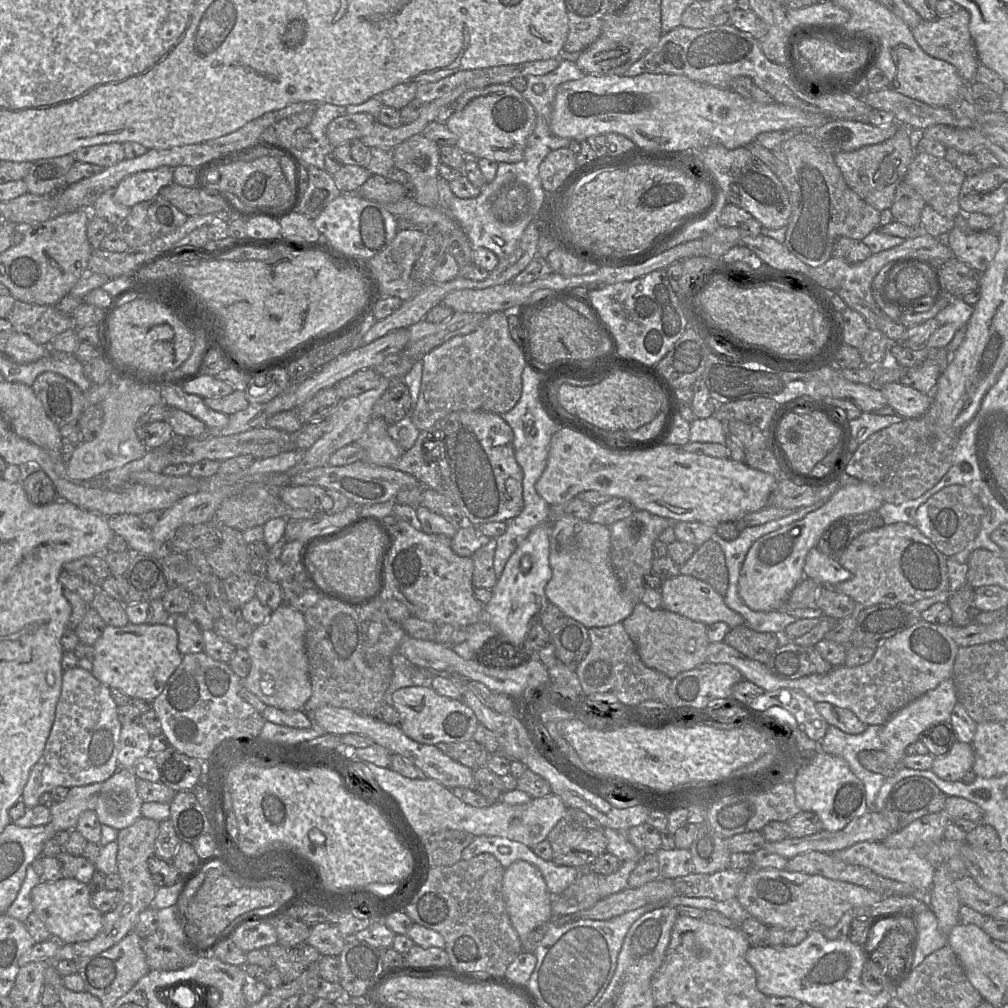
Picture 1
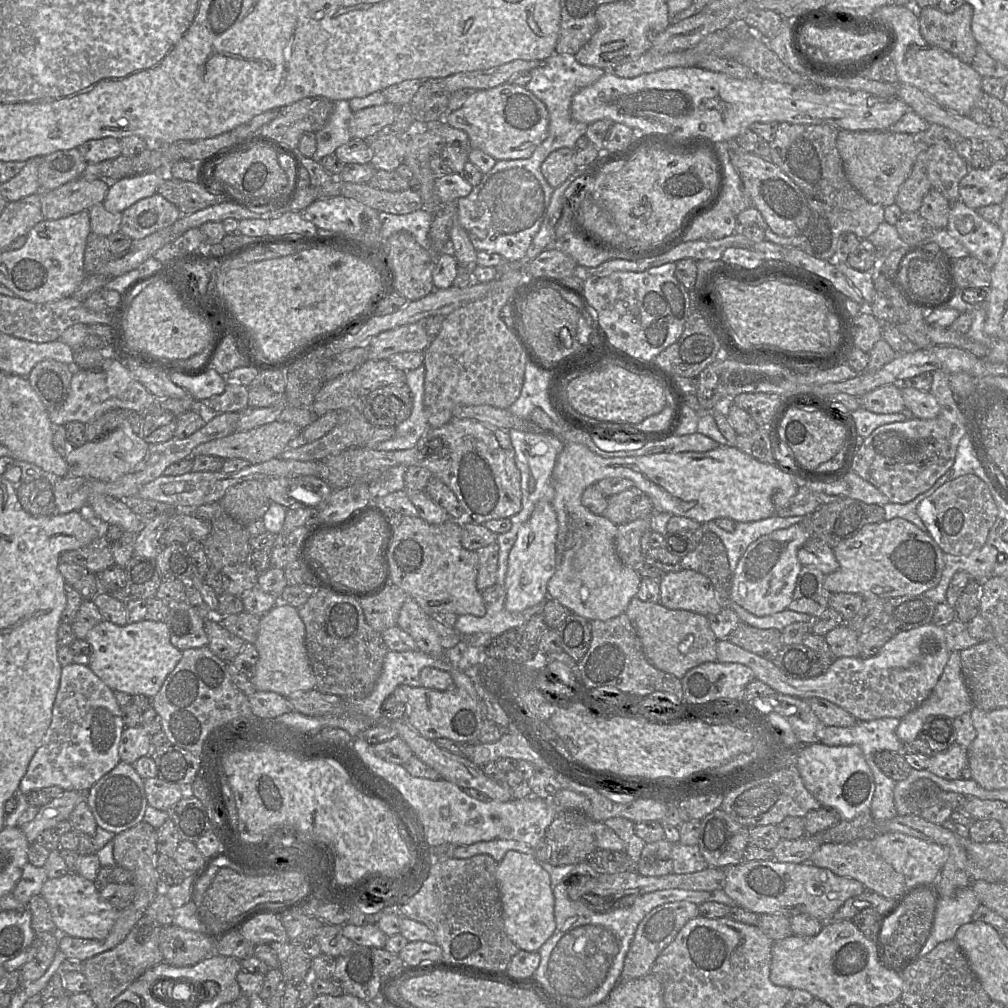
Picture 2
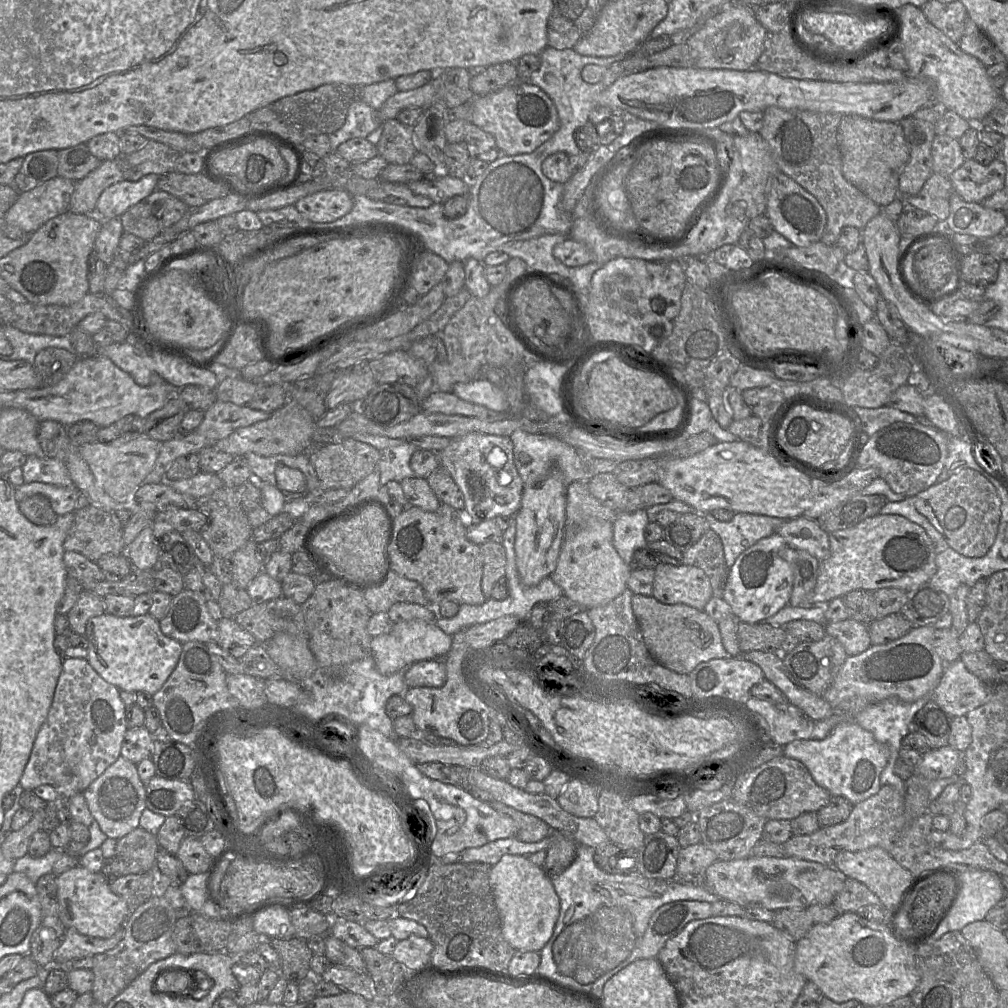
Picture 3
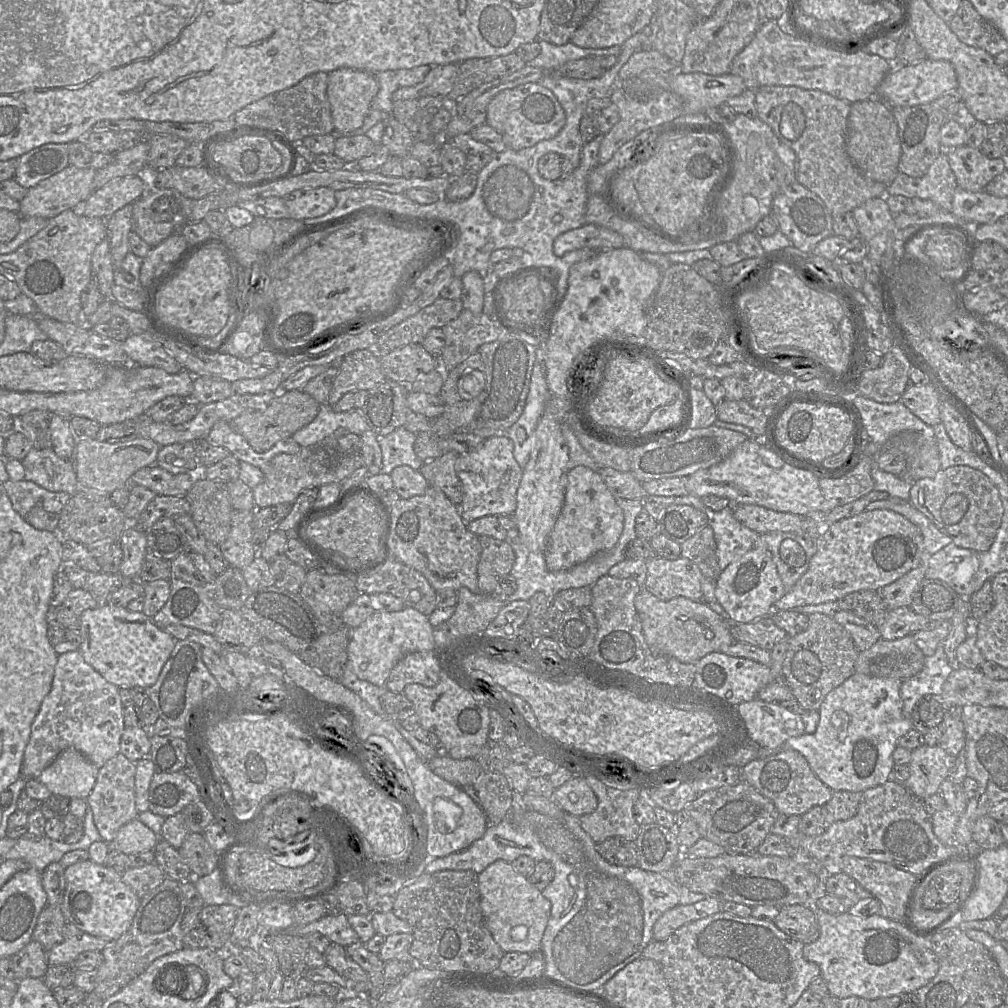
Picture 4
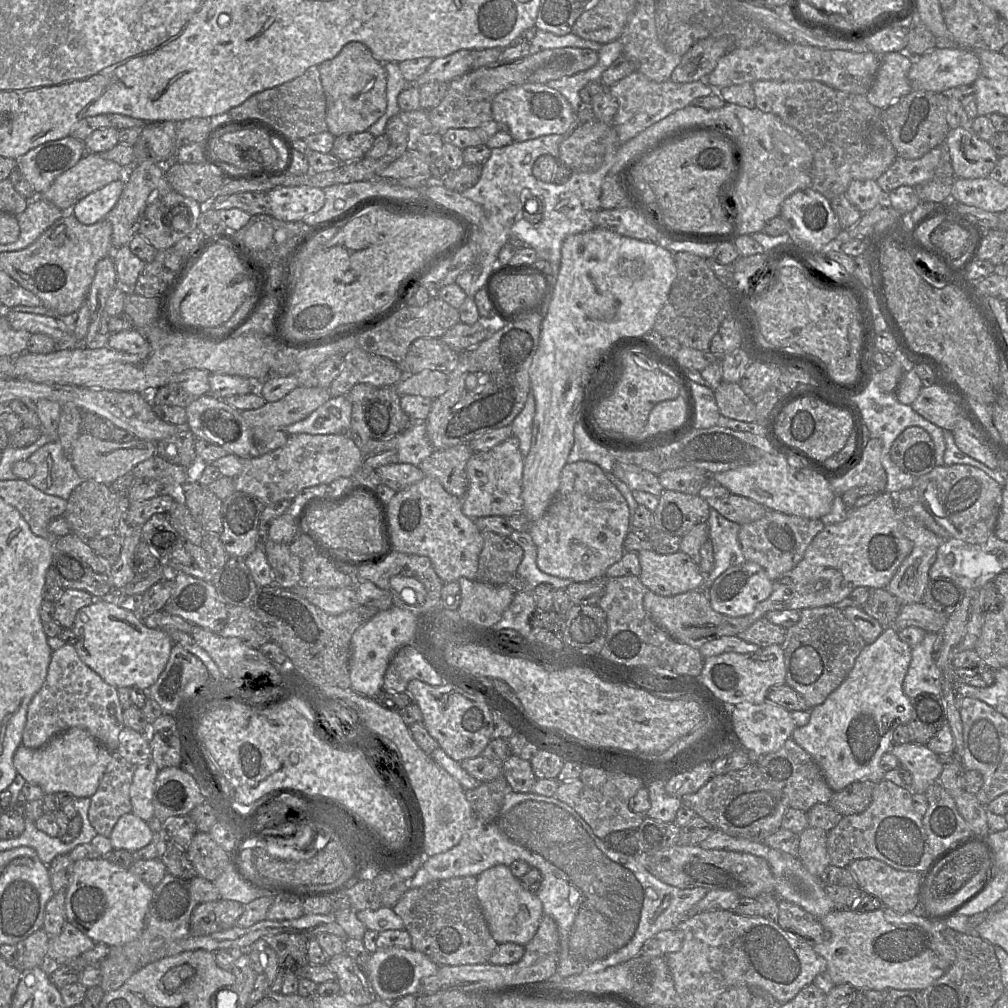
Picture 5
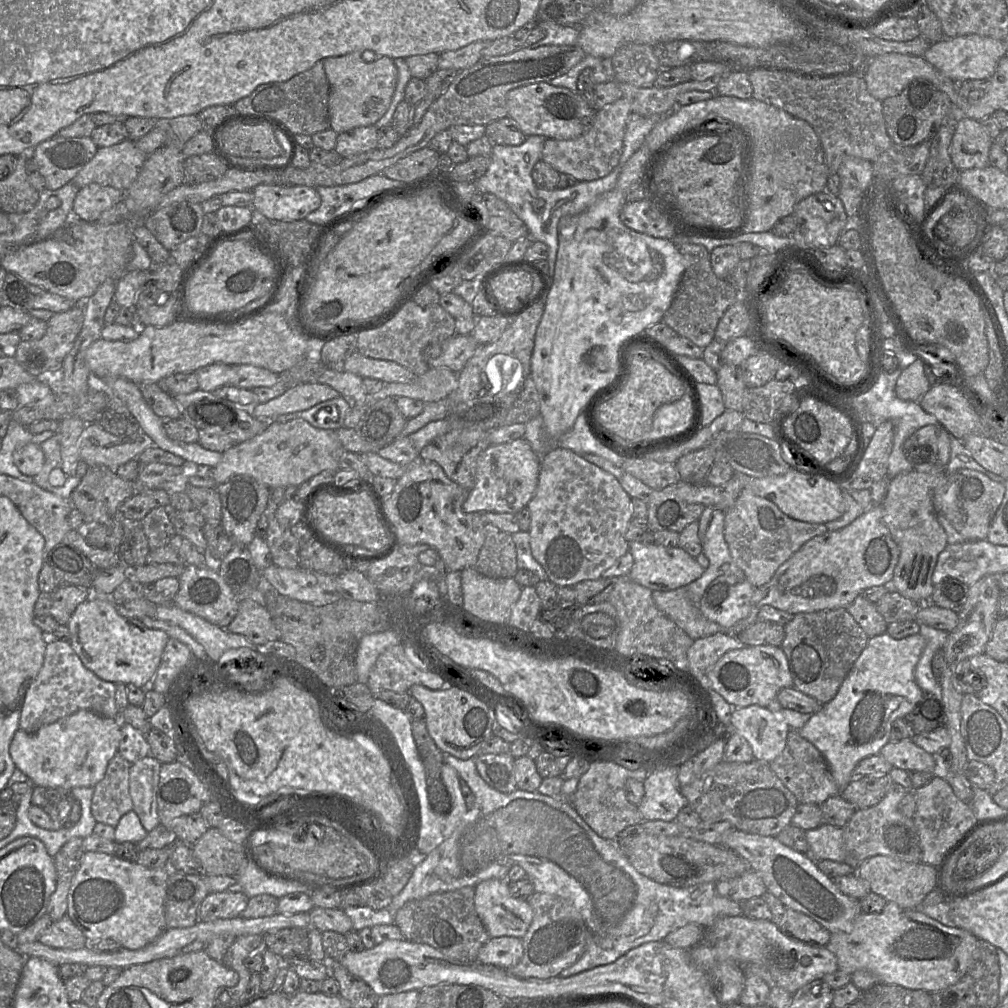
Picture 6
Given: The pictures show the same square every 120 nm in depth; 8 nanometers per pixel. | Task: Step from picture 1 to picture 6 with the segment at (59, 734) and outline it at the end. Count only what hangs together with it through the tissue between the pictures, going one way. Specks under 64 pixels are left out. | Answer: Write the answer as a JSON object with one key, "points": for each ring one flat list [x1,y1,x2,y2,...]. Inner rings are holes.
{"points":[[56,640,46,645,42,667,25,693,19,728,27,733,35,733,41,727,79,710,90,710,103,717,117,718,115,692,116,684,102,680,88,670,69,642]]}

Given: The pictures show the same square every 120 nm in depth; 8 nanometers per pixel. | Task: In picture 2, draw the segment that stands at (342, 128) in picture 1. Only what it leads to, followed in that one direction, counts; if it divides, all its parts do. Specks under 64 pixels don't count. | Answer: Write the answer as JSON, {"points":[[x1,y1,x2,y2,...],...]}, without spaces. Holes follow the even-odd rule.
{"points":[[386,102,353,112,348,124,351,137,366,139,386,131,396,118,399,107]]}

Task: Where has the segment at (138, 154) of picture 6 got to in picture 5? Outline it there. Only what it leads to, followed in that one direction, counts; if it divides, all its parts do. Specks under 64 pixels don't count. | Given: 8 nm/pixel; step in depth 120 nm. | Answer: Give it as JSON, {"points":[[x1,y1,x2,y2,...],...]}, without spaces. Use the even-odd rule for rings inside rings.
{"points":[[86,153,38,196,62,211,70,211,92,192,113,181,125,179,127,170,116,162,104,159,100,154]]}

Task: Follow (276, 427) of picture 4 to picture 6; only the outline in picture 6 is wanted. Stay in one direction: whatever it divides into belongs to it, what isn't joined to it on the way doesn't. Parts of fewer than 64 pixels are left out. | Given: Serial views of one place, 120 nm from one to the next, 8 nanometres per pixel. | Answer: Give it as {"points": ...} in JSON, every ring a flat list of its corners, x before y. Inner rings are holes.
{"points":[[304,383,287,389,282,395,266,403,256,404,248,410,258,420,274,418,292,412,308,410,318,403,339,397,340,394,327,384]]}

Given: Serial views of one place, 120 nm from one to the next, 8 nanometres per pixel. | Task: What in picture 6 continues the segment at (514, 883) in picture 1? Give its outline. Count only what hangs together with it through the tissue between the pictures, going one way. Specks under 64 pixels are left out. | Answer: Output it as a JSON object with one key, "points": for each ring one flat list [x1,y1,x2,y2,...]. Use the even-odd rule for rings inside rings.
{"points":[[496,878,484,880,475,886,475,910,490,937,513,936,522,939,533,920,533,909,528,901,513,897,508,881]]}

